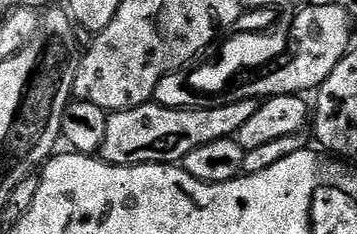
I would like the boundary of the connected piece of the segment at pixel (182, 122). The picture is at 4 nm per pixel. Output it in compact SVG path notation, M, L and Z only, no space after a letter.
M242 101L218 105L212 109L170 109L158 103L148 103L141 107L122 109L120 113L111 113L105 127L105 143L101 150L102 160L109 165L174 165L182 163L189 151L205 147L205 143L217 143L217 139L234 138L257 115L260 102Z

